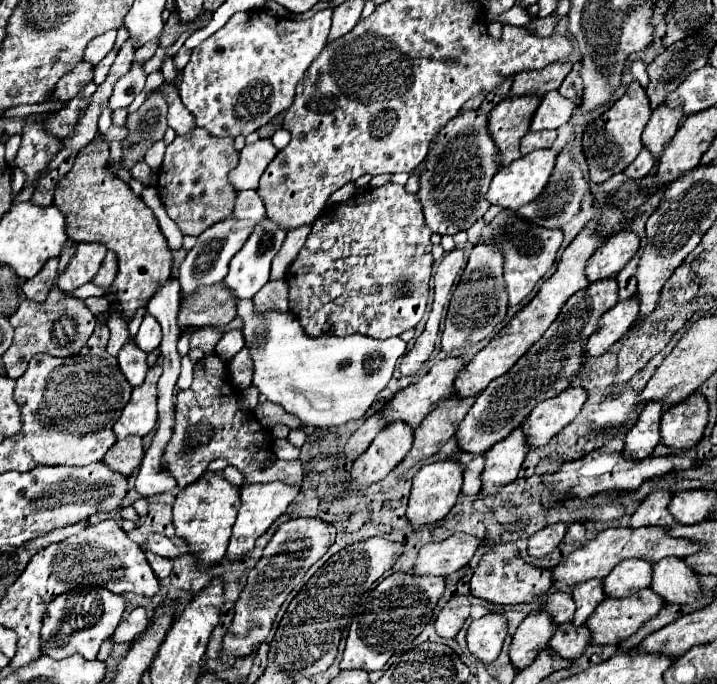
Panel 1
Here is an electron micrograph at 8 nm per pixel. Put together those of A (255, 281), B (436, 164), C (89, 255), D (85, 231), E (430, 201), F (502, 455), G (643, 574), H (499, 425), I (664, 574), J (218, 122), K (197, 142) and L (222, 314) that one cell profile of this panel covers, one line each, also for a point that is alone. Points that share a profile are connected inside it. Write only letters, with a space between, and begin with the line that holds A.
A
B E
C
D
F
G
H
I
J
K
L

